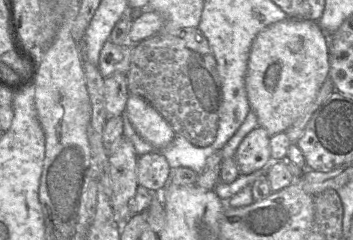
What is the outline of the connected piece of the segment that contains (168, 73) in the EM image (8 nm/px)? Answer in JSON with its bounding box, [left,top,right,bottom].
[126,28,223,147]

